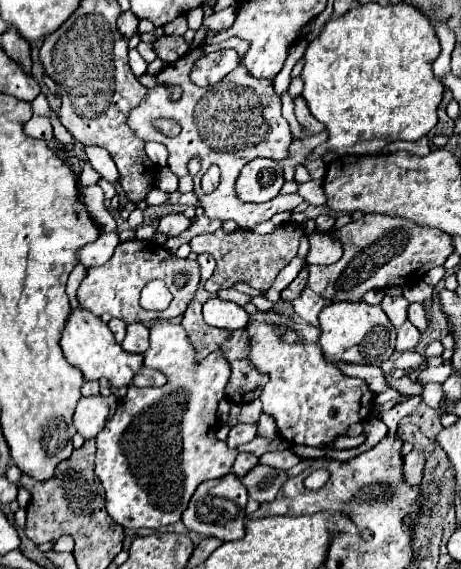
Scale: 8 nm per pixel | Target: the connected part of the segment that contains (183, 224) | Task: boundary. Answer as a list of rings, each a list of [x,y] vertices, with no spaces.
[[[170,213],[170,215],[160,219],[158,233],[166,235],[166,237],[174,237],[174,235],[180,235],[188,227],[190,227],[190,219],[188,217],[184,217],[182,213]]]

